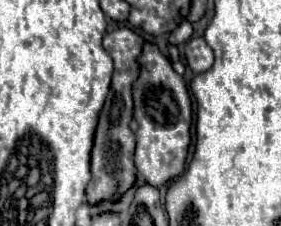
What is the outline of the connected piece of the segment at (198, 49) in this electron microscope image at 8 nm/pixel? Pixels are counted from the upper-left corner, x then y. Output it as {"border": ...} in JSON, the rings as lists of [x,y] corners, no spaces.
{"border":[[[192,38],[186,44],[186,60],[188,60],[188,66],[192,68],[194,74],[202,74],[202,72],[206,72],[206,70],[212,68],[212,64],[214,64],[214,52],[206,44],[204,38]]]}

